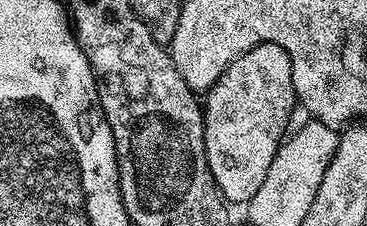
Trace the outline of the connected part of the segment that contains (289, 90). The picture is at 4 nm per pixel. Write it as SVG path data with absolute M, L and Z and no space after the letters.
M261 43L252 48L248 53L241 55L240 58L235 59L234 64L217 79L209 91L205 92L204 145L206 146L206 160L208 161L210 176L214 179L214 185L218 188L219 194L226 200L227 204L235 205L234 203L242 203L242 205L246 205L249 204L252 197L256 197L256 189L260 189L260 184L264 181L264 177L272 165L272 157L276 157L278 146L282 144L283 139L288 134L288 128L291 126L290 114L293 113L294 107L296 111L296 96L294 86L292 85L292 65L290 64L290 58L285 49L275 43Z

